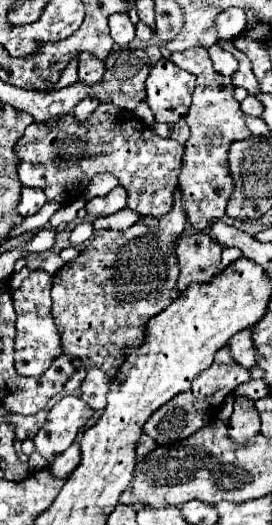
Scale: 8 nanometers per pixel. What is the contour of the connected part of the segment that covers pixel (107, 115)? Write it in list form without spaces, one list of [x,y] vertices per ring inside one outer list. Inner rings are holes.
[[[101,103],[93,115],[85,121],[77,121],[75,115],[65,115],[61,121],[53,123],[31,123],[25,129],[23,139],[17,143],[17,155],[19,155],[19,179],[25,187],[39,187],[45,191],[47,201],[57,201],[61,205],[67,205],[75,201],[75,197],[85,191],[93,175],[97,173],[113,173],[121,185],[127,189],[129,199],[127,207],[137,211],[139,215],[149,217],[161,217],[167,215],[173,209],[173,191],[177,189],[177,177],[181,169],[181,157],[183,157],[183,145],[173,139],[159,137],[153,129],[149,129],[139,117],[129,115],[127,111],[121,111],[119,107],[113,107],[111,103]]]

